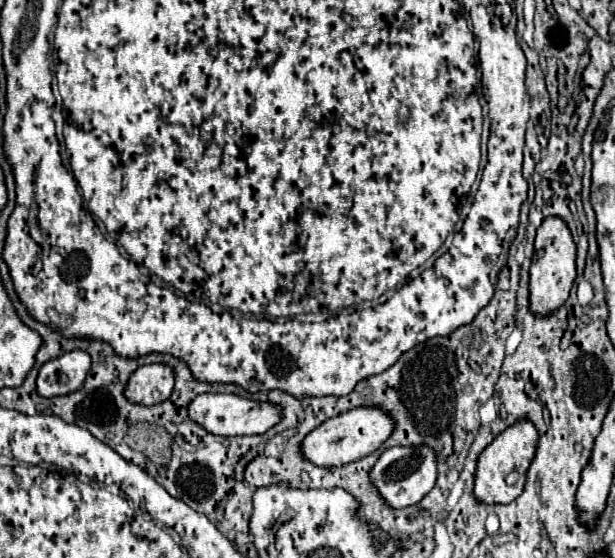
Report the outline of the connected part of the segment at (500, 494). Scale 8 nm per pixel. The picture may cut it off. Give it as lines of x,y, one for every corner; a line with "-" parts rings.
519,421
507,427
503,433
499,433
493,439
493,443
489,443
477,457
475,487
473,487
475,499
485,505
511,503
513,499
517,499
523,493
525,475
527,475
531,457
535,455
535,445
537,445
537,433
531,421

